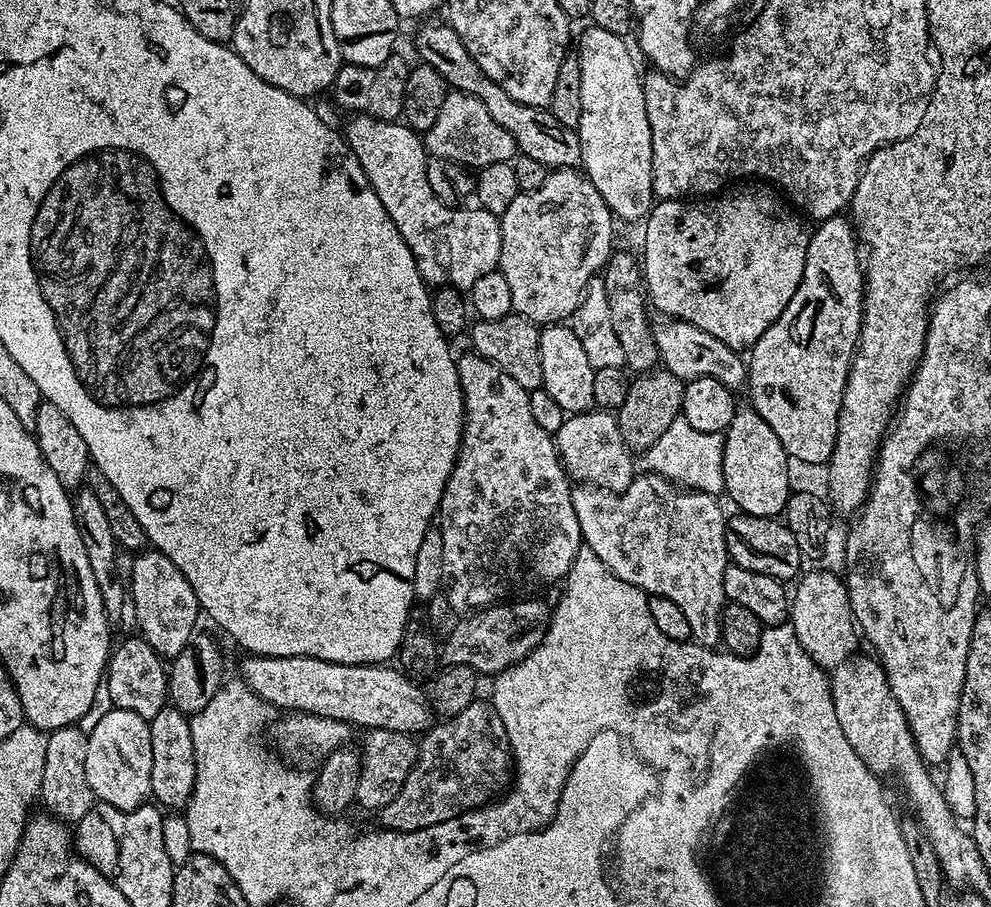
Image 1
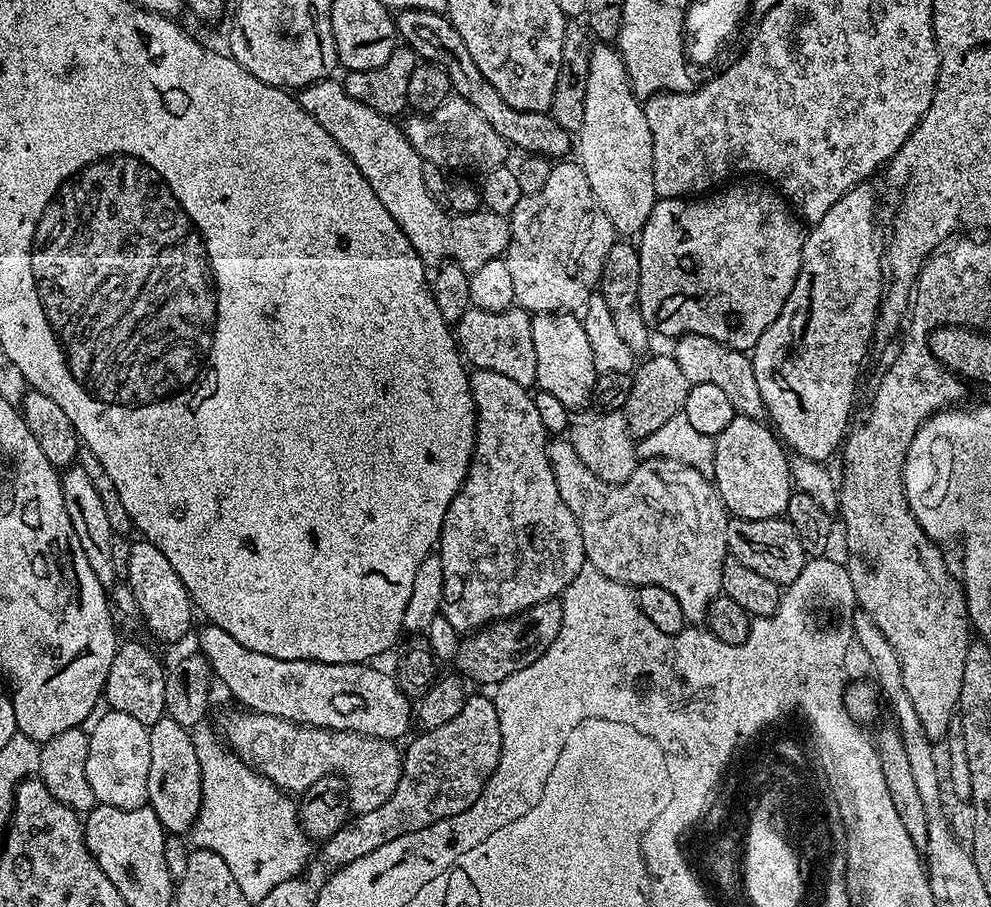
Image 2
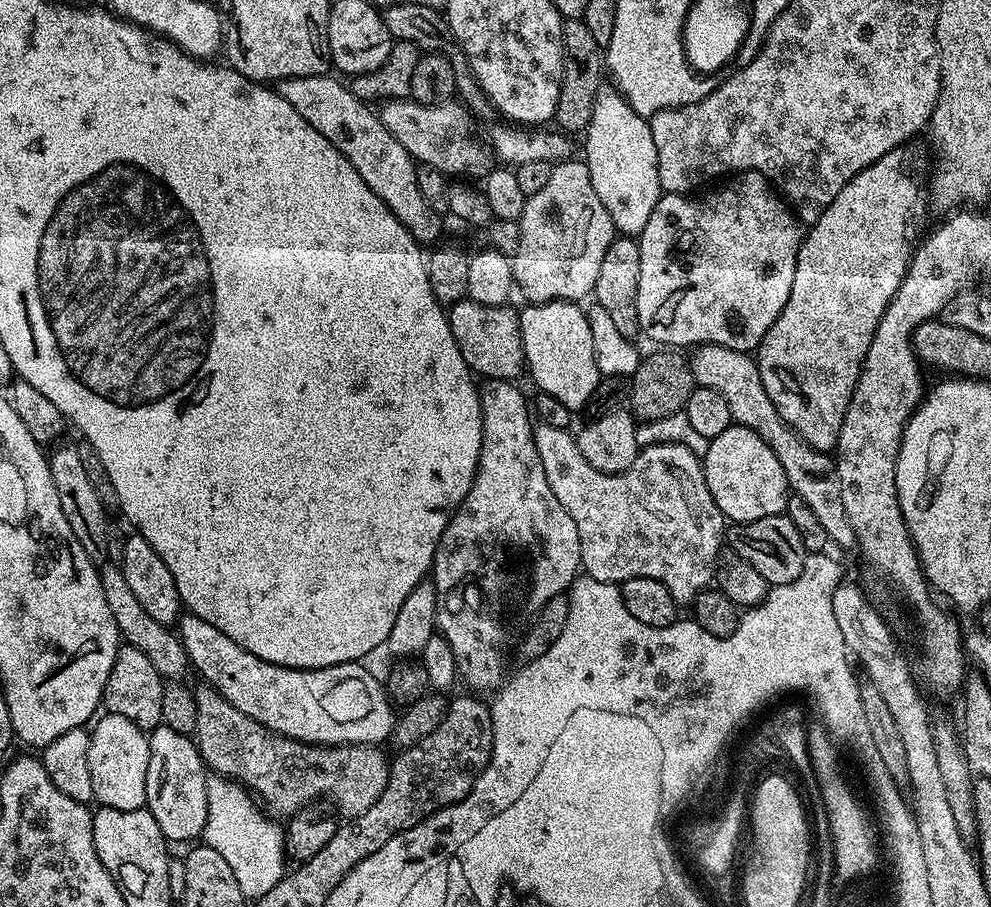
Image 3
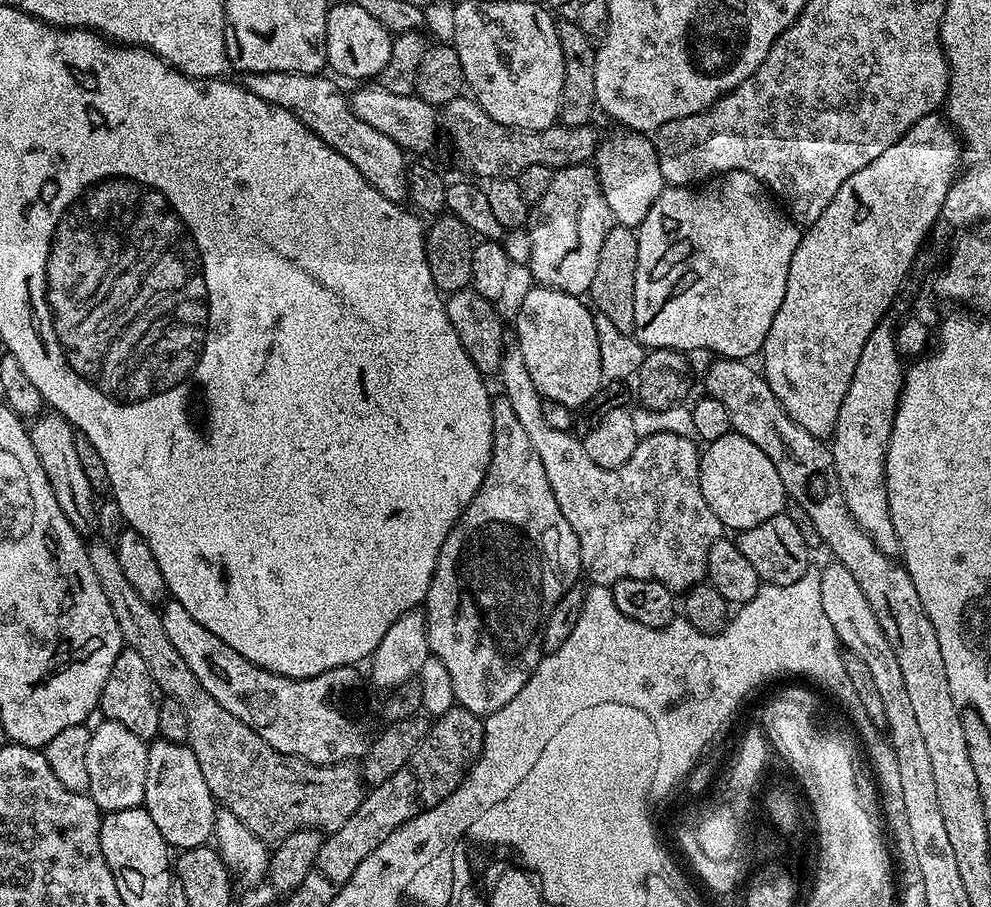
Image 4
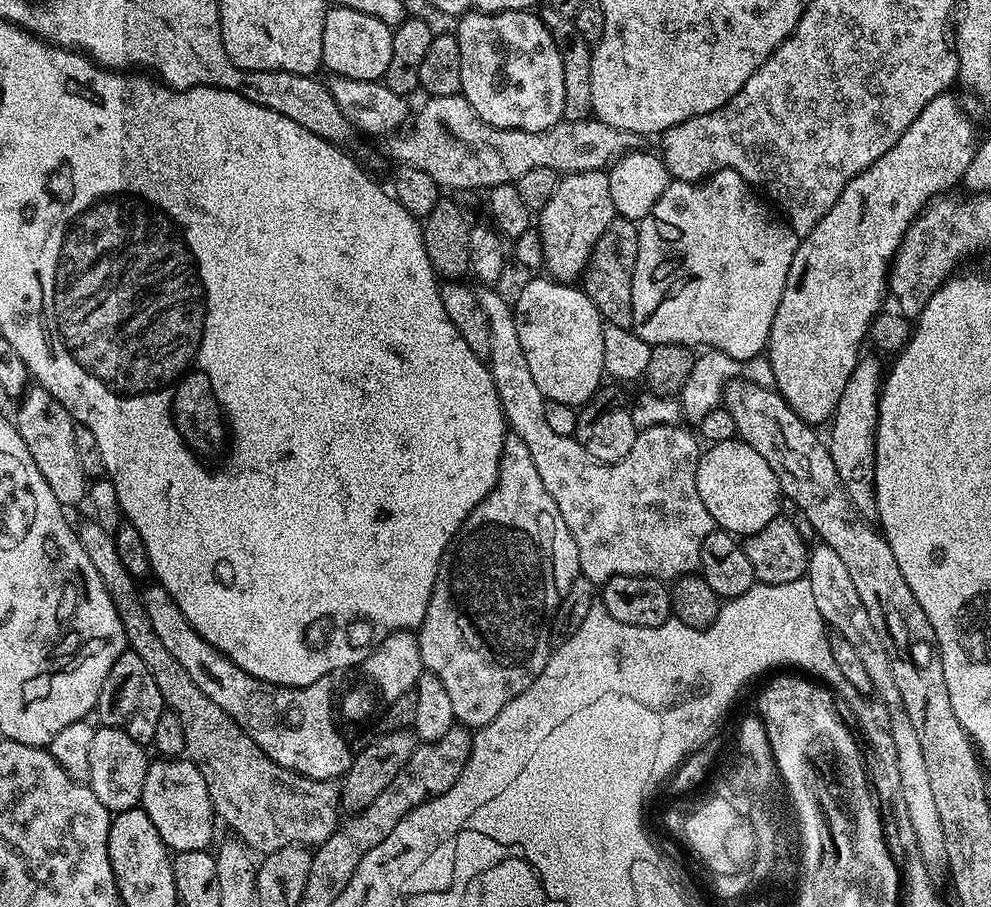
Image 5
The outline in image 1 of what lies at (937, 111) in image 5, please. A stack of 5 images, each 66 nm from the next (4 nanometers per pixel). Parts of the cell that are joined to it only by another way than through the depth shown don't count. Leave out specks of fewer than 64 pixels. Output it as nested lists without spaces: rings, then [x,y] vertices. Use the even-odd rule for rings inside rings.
[[[843,215],[831,216],[829,220],[823,221],[817,228],[820,229],[817,232],[813,231],[808,237],[806,266],[802,270],[802,282],[798,282],[798,290],[794,290],[794,298],[790,298],[786,310],[782,310],[782,314],[768,327],[766,334],[762,334],[762,338],[758,338],[758,342],[753,344],[750,349],[750,355],[752,357],[749,355],[746,360],[748,366],[746,392],[752,395],[751,407],[778,434],[779,441],[782,442],[782,446],[785,447],[785,450],[793,461],[801,460],[804,464],[820,464],[820,466],[824,466],[827,465],[828,459],[832,456],[832,450],[836,445],[836,427],[838,426],[838,414],[842,406],[842,394],[846,386],[848,371],[852,365],[852,355],[856,353],[856,346],[860,342],[860,323],[862,322],[862,314],[864,313],[865,278],[861,253],[856,253],[858,240],[854,235],[854,229],[851,223]]]

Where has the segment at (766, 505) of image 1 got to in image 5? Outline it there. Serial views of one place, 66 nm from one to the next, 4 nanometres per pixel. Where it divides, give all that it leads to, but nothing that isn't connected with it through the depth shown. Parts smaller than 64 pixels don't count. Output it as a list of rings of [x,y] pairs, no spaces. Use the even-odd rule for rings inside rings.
[[[739,438],[709,445],[701,453],[695,486],[713,523],[732,535],[750,537],[779,517],[782,493],[777,475],[762,454]]]

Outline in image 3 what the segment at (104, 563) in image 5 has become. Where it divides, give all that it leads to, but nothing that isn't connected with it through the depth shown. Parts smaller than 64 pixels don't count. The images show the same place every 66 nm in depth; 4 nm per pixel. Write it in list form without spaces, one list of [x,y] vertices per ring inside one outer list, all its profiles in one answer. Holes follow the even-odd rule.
[[[108,562],[99,569],[102,594],[106,598],[106,606],[110,606],[110,614],[114,614],[114,622],[118,626],[124,644],[134,646],[150,658],[154,670],[165,678],[180,678],[184,668],[189,667],[188,657],[184,655],[184,647],[180,645],[180,637],[169,625],[154,622],[150,614],[138,603],[134,590],[130,590],[130,582],[126,582],[123,571],[117,565]],[[197,687],[194,695],[194,739],[205,765],[215,775],[243,784],[269,813],[277,812],[272,813],[277,817],[291,818],[300,808],[315,801],[312,800],[315,796],[329,796],[336,803],[335,811],[341,817],[351,818],[370,810],[378,802],[378,794],[386,790],[390,760],[380,753],[379,747],[303,744],[272,732],[254,722],[254,718],[246,718],[246,714],[234,710],[214,688]]]

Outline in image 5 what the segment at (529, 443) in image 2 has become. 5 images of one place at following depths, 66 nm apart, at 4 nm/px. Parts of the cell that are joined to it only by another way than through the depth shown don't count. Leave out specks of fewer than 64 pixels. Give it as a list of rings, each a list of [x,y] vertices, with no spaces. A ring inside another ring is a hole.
[[[505,435],[498,482],[488,497],[474,506],[444,551],[424,621],[418,629],[424,667],[445,686],[455,719],[463,727],[479,730],[494,722],[510,701],[542,674],[554,651],[553,620],[562,590],[579,575],[574,534],[570,534],[570,526],[566,526],[554,498],[550,498],[529,447],[516,435]]]

